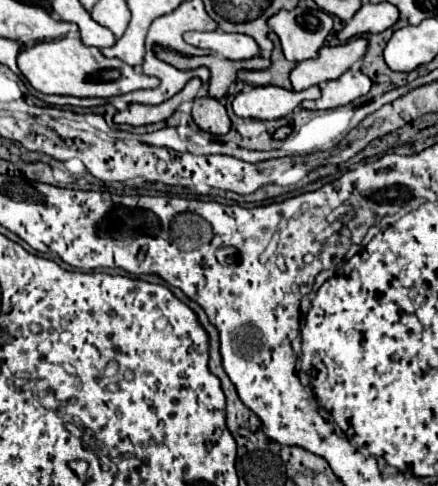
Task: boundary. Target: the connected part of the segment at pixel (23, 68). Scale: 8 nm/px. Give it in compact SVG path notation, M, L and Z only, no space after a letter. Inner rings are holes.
M80 38L38 42L18 54L18 68L34 90L42 94L60 94L76 98L110 98L134 90L156 88L160 84L160 80L144 76L144 72L140 72L138 68L132 68L118 58L106 58L98 48L84 46Z

